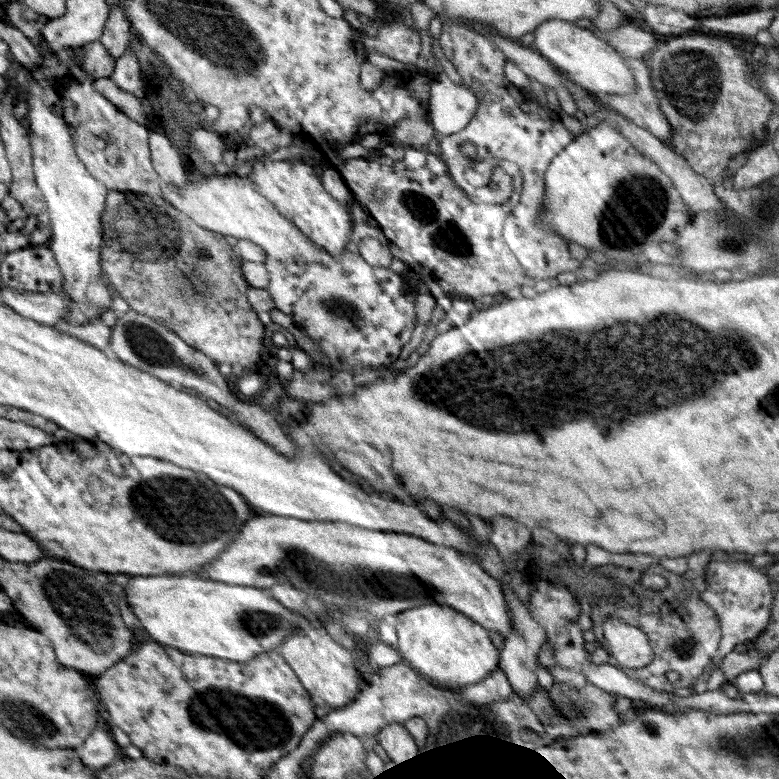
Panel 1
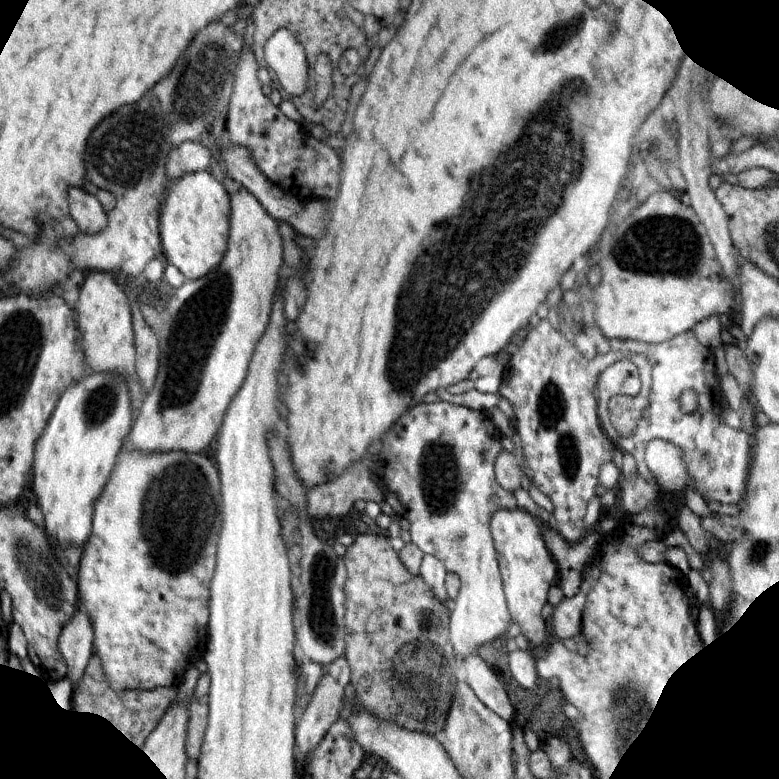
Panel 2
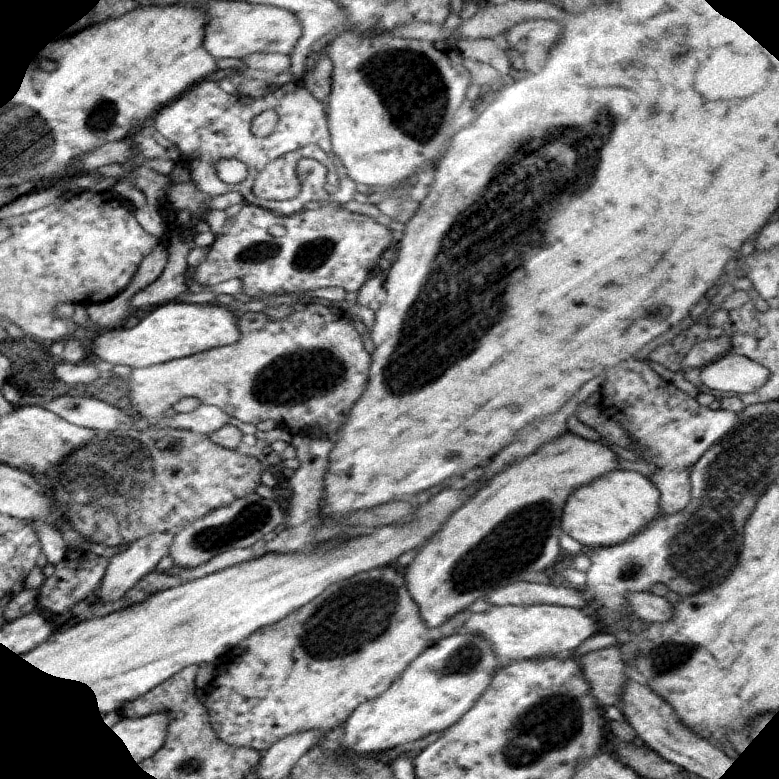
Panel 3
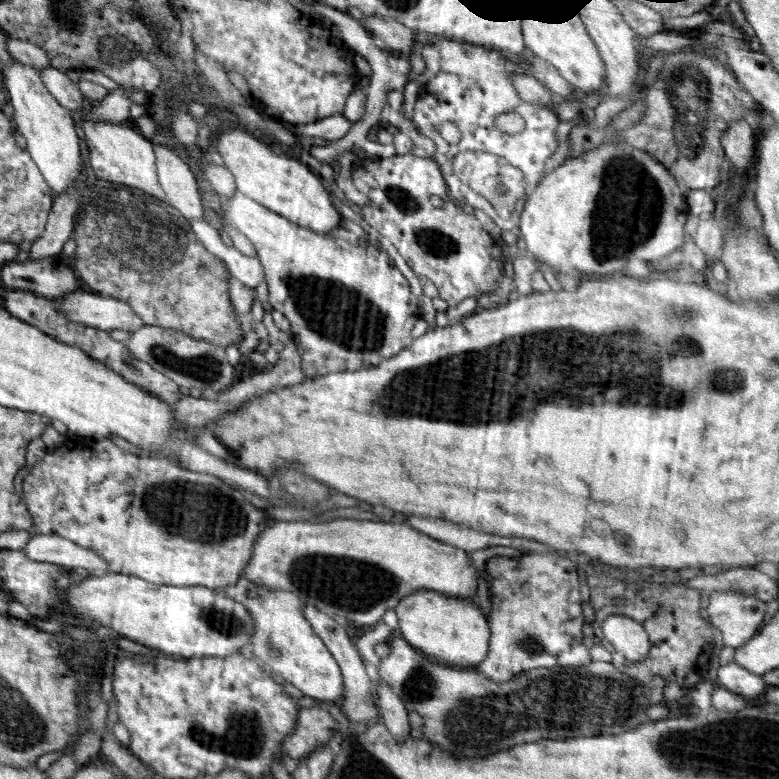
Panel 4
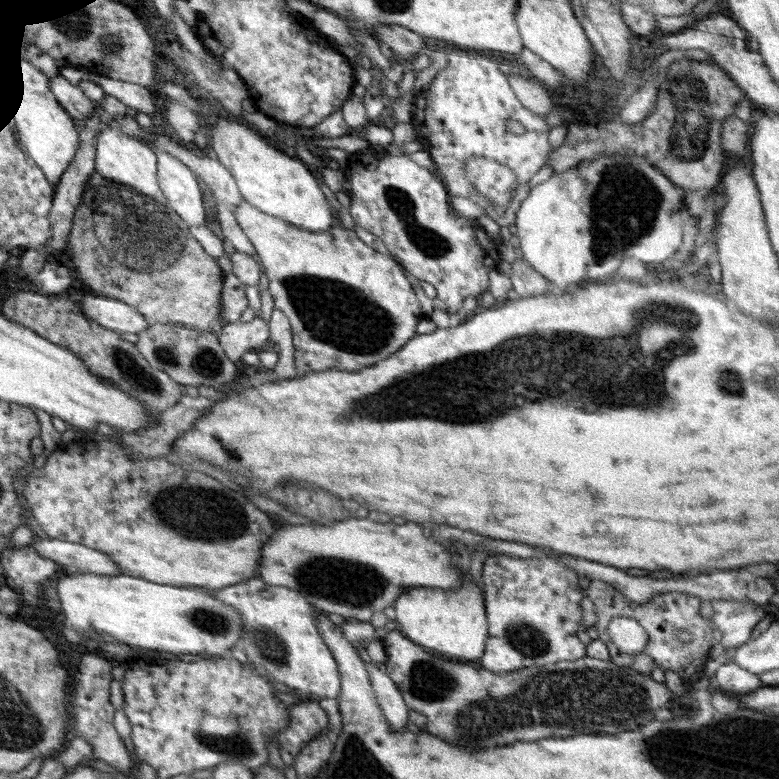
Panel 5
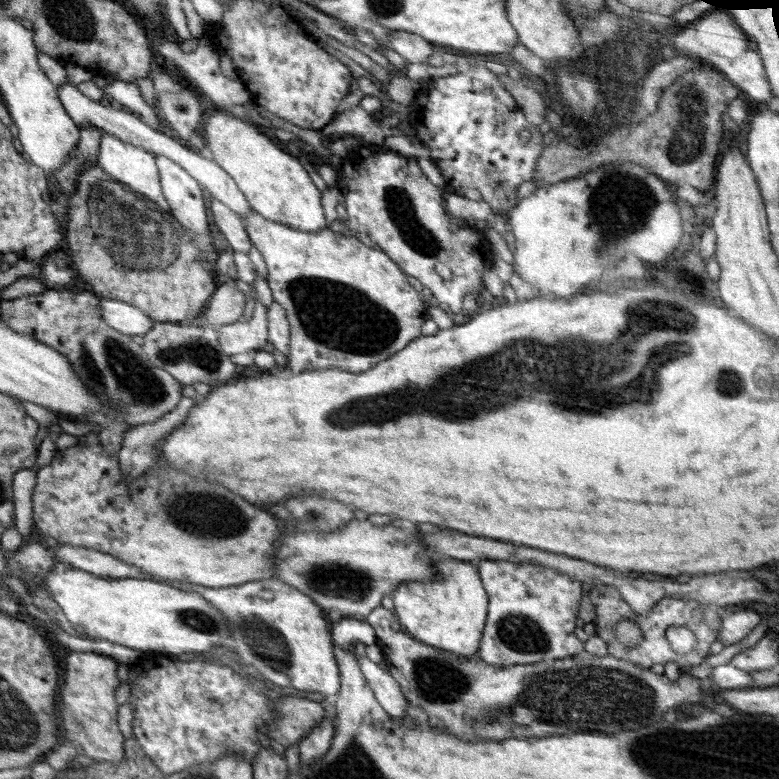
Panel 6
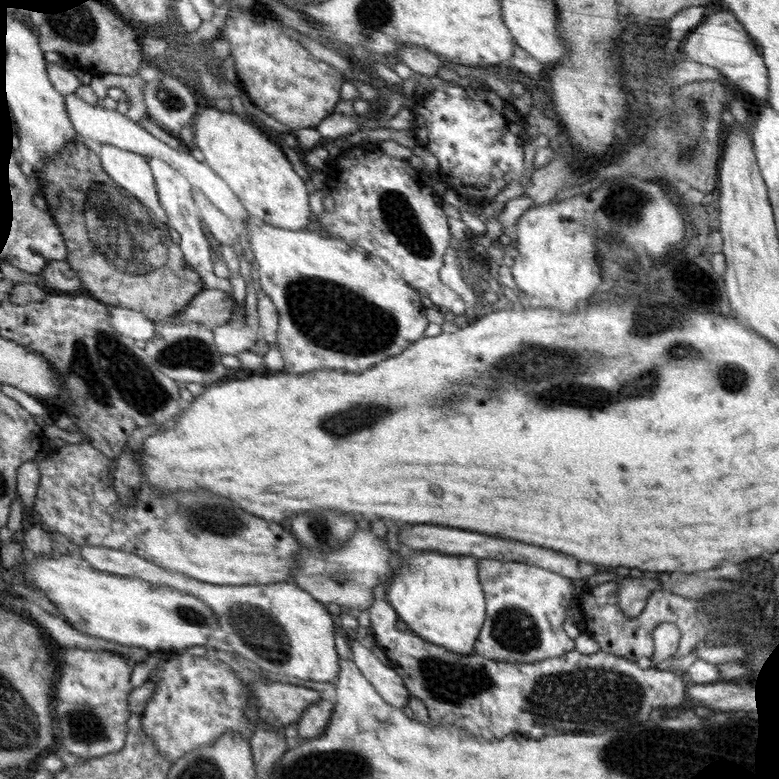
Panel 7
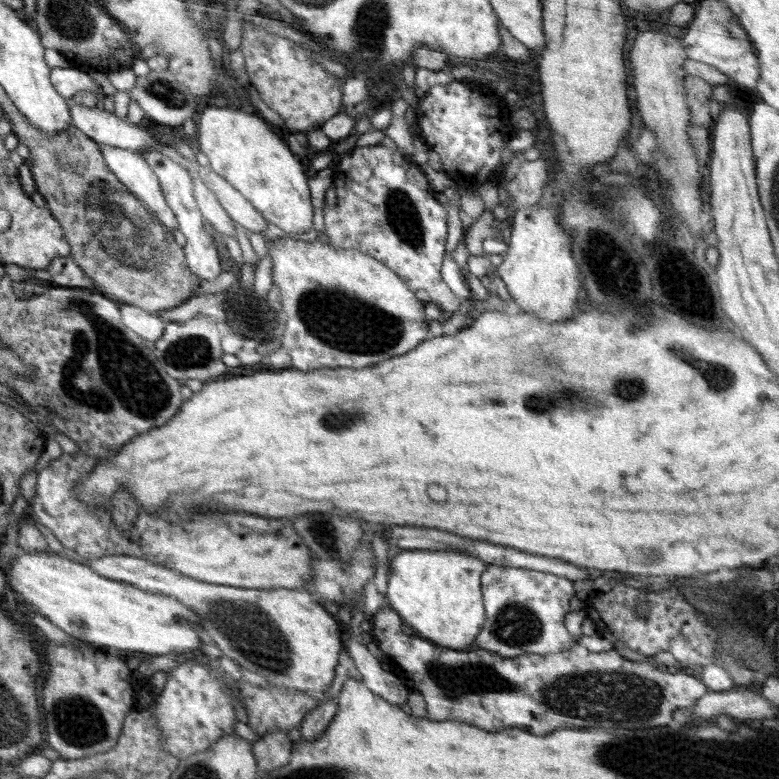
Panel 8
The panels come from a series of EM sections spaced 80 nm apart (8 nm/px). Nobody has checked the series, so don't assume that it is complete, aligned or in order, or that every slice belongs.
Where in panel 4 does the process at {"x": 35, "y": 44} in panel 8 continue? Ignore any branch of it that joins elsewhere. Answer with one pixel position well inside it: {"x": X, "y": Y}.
{"x": 46, "y": 127}

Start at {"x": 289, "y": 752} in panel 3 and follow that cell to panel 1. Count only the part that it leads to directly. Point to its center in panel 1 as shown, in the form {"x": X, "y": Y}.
{"x": 15, "y": 547}

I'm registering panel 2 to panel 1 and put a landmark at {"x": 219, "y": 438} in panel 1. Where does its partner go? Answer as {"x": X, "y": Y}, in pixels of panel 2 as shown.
{"x": 265, "y": 523}

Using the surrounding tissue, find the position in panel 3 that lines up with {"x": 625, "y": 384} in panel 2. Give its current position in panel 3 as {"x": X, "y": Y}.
{"x": 303, "y": 173}

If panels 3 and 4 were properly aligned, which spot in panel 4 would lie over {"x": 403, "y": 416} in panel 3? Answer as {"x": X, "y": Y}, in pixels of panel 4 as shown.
{"x": 378, "y": 417}

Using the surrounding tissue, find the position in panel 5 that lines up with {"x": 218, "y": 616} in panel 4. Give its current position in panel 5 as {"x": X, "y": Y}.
{"x": 218, "y": 616}

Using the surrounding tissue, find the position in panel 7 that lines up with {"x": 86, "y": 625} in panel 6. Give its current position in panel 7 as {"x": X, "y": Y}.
{"x": 90, "y": 622}

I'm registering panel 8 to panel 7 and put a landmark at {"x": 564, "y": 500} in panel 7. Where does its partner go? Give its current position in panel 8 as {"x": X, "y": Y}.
{"x": 567, "y": 508}

